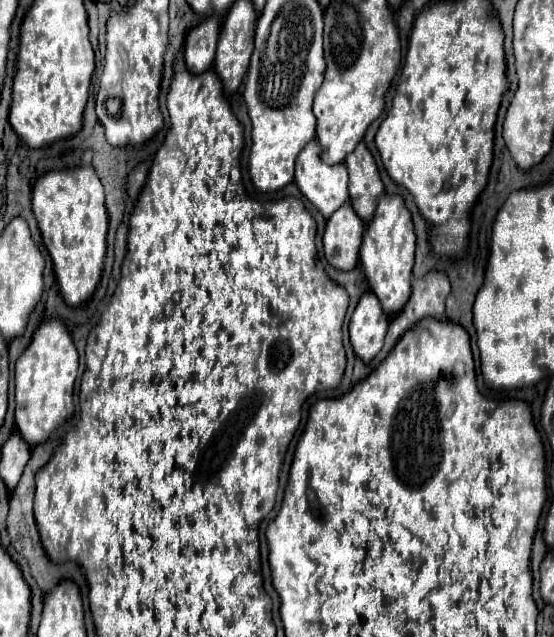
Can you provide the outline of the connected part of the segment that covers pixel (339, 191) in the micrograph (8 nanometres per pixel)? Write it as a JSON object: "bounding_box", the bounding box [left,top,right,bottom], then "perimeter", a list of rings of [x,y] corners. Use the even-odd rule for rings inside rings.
{"bounding_box":[296,141,348,219],"perimeter":[[[310,141],[296,159],[296,183],[300,191],[306,195],[306,199],[328,219],[338,207],[342,207],[348,201],[348,169],[344,163],[340,165],[326,165],[320,159],[320,147],[314,141]]]}

